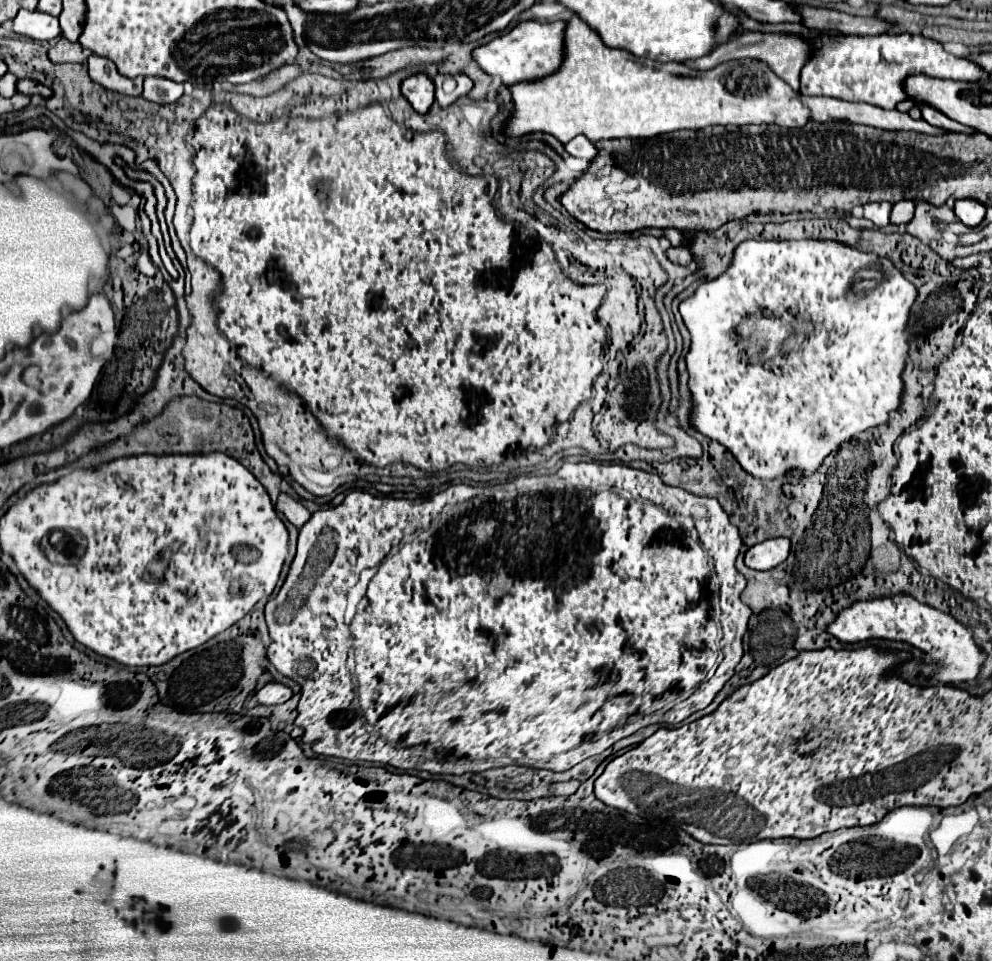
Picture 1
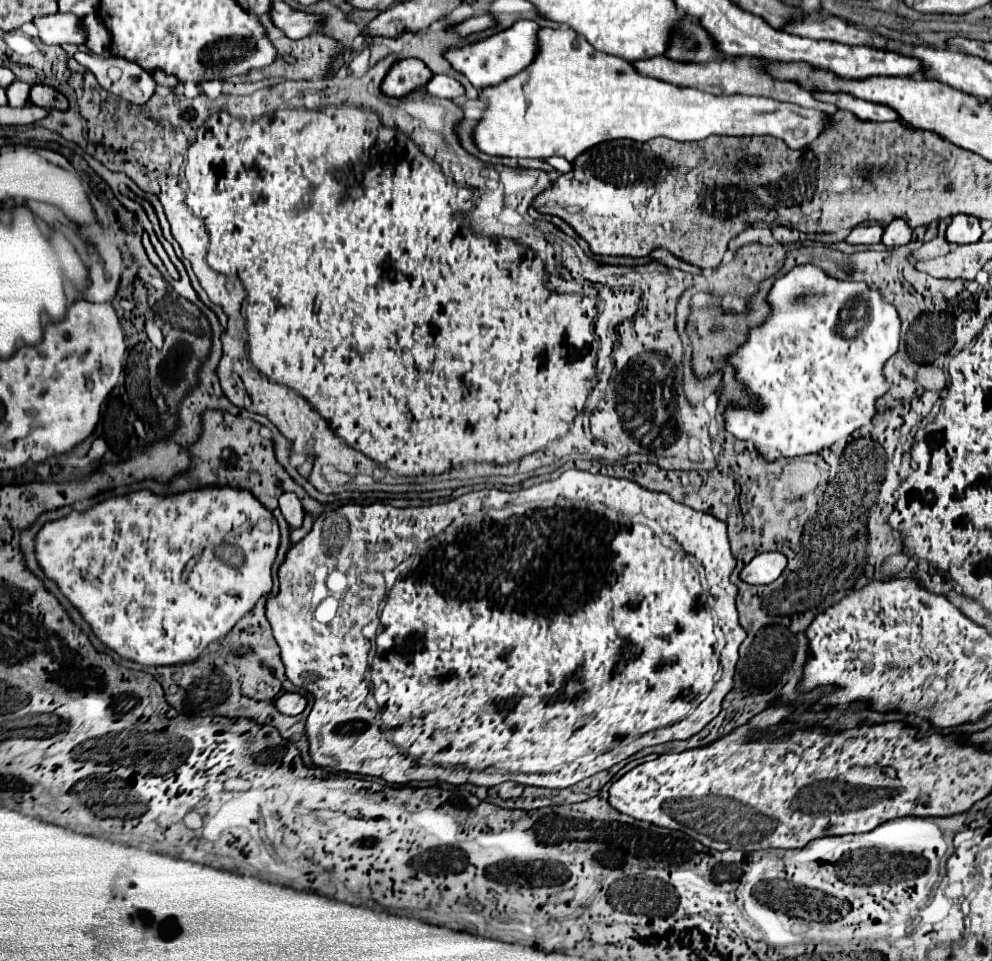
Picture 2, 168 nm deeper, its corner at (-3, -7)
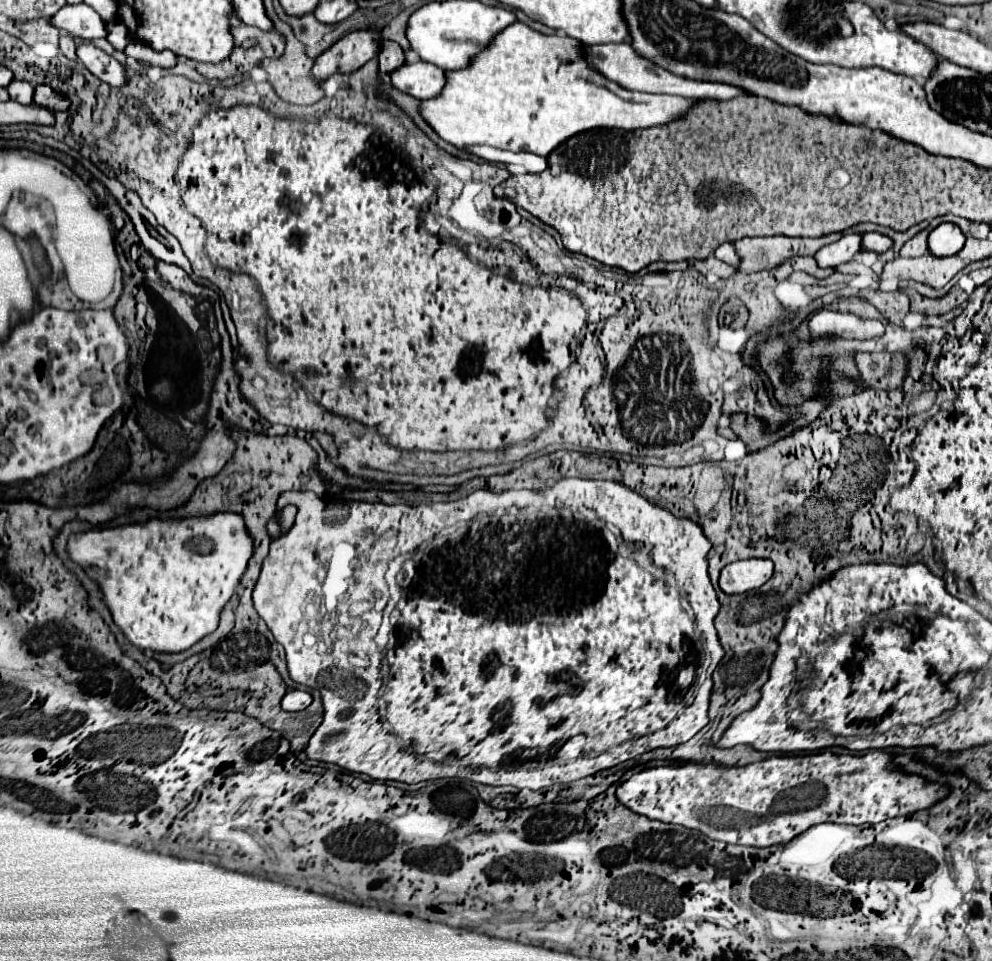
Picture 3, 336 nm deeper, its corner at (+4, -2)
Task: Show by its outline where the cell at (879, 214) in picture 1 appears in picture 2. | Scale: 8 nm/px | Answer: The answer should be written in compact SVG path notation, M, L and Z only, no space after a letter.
M875 223L875 225L863 225L863 227L855 227L851 231L851 235L847 237L847 241L849 243L869 245L869 243L879 243L881 235L883 235L883 227L879 223Z

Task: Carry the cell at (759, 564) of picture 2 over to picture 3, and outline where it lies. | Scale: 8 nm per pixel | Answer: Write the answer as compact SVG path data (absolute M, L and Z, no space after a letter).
M762 558L732 562L720 572L720 588L724 594L744 594L760 588L772 576L772 562Z

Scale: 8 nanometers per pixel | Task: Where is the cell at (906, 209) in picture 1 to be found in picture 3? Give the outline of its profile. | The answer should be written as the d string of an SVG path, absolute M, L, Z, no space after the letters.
M870 232L870 234L864 234L862 236L862 244L860 244L862 252L874 252L874 254L882 254L886 250L892 248L892 240L888 236L882 236L882 234L876 234L876 232Z

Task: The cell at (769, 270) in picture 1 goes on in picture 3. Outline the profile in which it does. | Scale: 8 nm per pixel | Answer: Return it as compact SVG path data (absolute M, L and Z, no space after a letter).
M820 310L810 318L812 338L822 338L826 334L838 334L840 338L874 338L882 336L884 326L878 320L860 320L854 314Z

